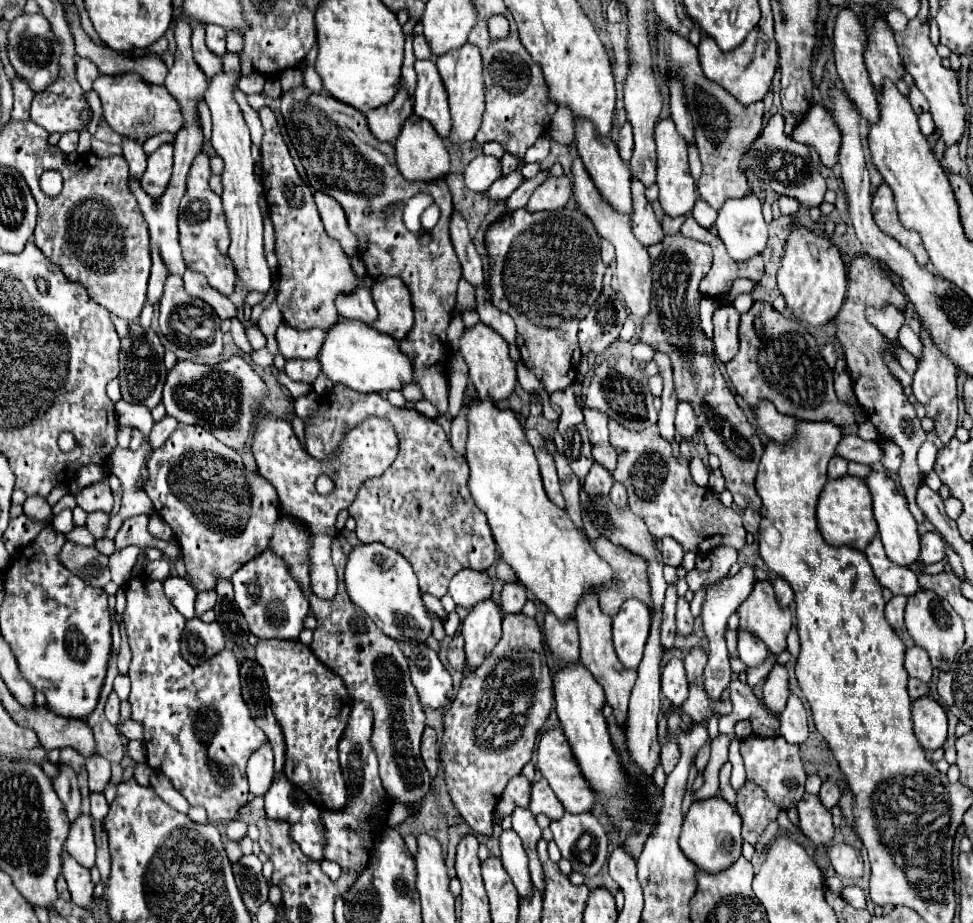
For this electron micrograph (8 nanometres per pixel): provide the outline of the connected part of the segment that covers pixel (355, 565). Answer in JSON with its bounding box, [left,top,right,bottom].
[344,543,432,641]

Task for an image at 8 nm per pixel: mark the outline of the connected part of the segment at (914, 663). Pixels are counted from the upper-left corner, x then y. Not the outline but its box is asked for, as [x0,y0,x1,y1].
[904,645,932,685]

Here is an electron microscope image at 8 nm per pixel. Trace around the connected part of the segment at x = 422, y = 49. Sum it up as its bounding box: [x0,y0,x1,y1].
[414,23,432,59]

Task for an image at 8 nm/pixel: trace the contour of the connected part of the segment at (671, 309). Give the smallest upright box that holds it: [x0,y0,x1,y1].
[638,235,762,509]

